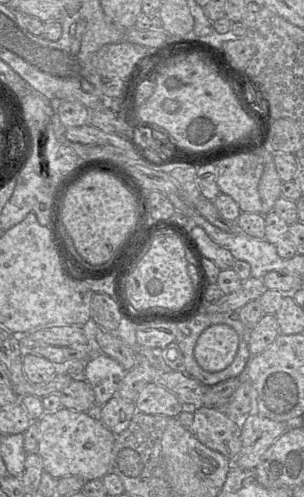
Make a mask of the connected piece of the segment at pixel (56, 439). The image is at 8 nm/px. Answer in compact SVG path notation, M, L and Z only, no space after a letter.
M62 407L55 412L45 412L38 422L37 454L44 471L52 477L79 476L90 481L102 479L111 471L115 434L94 415L94 410L78 412Z

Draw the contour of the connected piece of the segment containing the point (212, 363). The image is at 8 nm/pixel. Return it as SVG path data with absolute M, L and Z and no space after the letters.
M214 324L198 337L194 358L204 371L220 372L234 361L238 349L238 333L227 324Z

